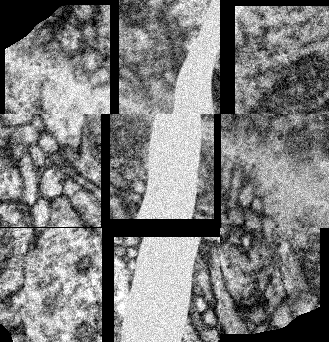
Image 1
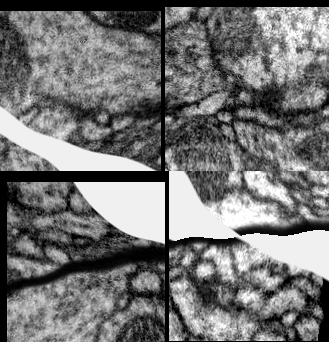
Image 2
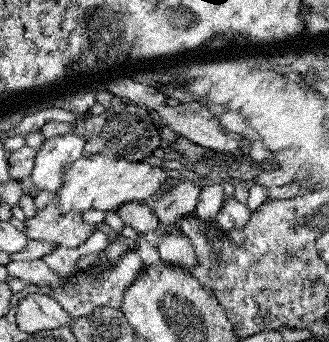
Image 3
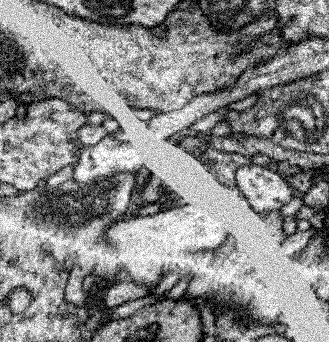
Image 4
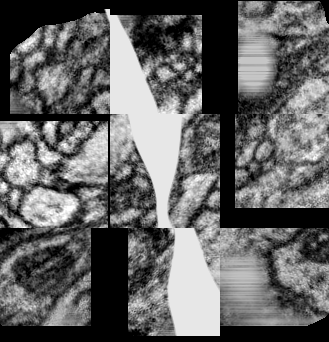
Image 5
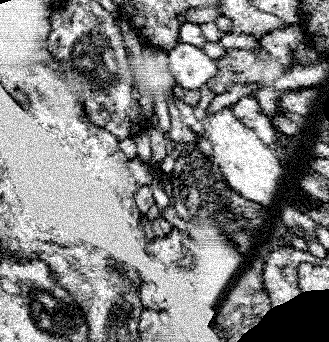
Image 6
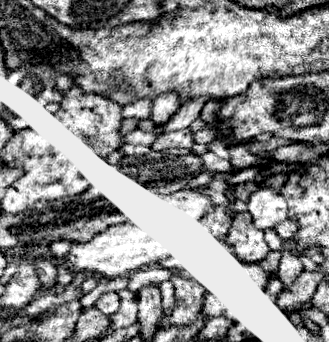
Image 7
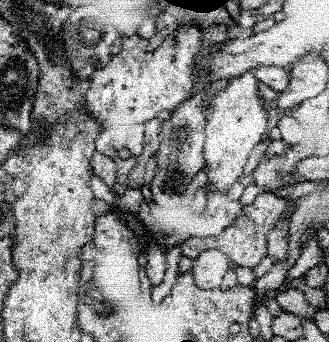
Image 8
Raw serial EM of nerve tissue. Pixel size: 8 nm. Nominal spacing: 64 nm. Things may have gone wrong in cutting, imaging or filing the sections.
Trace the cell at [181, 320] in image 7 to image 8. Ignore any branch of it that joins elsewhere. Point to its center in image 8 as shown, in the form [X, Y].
[245, 243]

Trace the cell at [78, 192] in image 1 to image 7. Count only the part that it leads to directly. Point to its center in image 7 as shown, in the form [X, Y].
[150, 299]

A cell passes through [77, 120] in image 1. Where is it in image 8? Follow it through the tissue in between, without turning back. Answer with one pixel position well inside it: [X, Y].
[237, 119]

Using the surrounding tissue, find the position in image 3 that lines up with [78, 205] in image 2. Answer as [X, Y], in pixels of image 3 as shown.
[239, 124]

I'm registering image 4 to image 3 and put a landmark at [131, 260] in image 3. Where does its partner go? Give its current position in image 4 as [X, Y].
[190, 292]

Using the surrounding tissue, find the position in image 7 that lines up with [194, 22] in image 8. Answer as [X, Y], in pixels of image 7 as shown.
[0, 213]

